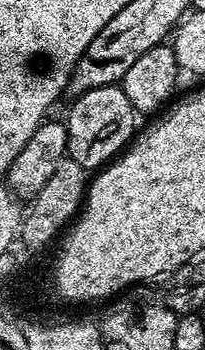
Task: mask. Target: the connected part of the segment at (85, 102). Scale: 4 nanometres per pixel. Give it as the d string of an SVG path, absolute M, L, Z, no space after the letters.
M115 84L87 90L72 103L69 120L67 119L68 159L79 162L79 166L87 170L100 170L126 151L127 145L136 137L139 131L139 113L131 106L131 98L127 98L125 91Z

